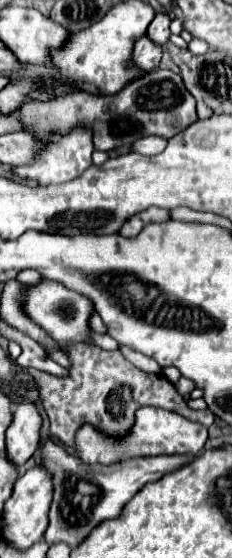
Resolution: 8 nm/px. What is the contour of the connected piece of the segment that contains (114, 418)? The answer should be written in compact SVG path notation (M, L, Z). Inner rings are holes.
M74 344L66 354L72 360L68 378L56 378L38 370L30 370L40 386L40 400L50 418L50 432L64 446L74 448L74 438L82 424L90 424L110 438L124 438L134 426L134 412L142 406L172 410L202 426L210 426L214 422L214 414L210 410L190 410L164 374L158 376L138 370L122 356L122 352L108 352L90 344Z

